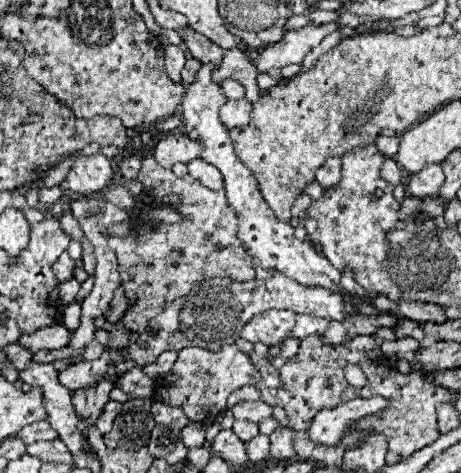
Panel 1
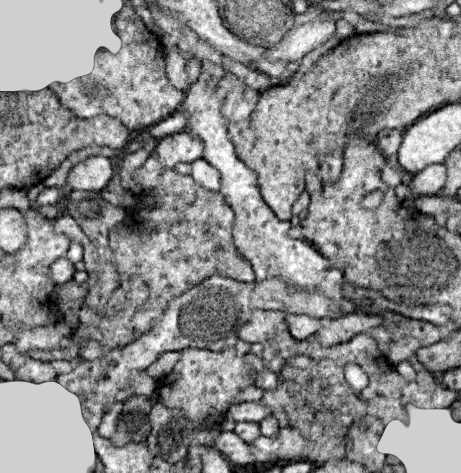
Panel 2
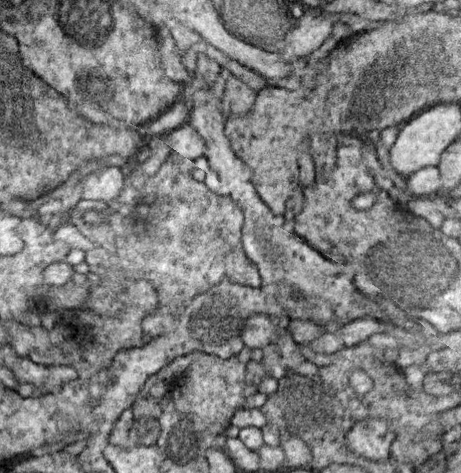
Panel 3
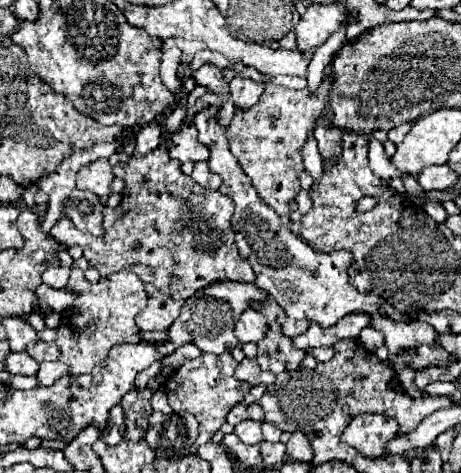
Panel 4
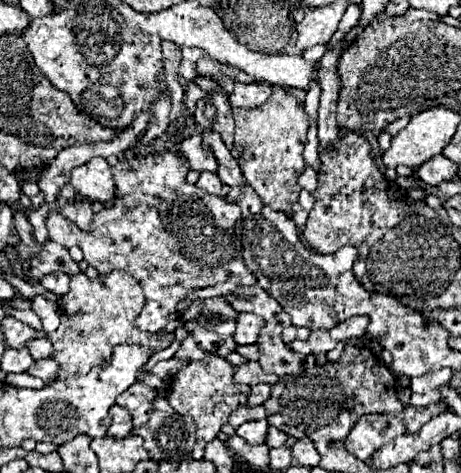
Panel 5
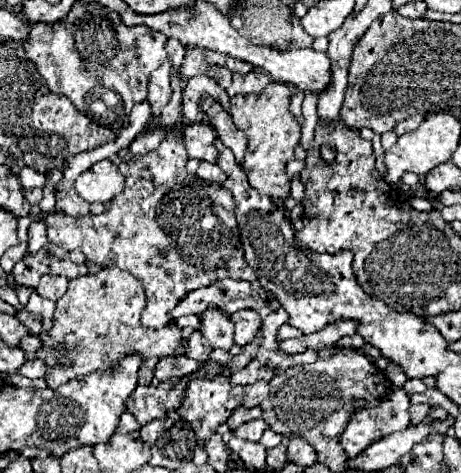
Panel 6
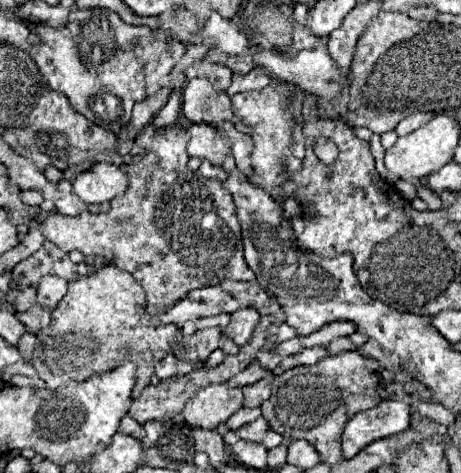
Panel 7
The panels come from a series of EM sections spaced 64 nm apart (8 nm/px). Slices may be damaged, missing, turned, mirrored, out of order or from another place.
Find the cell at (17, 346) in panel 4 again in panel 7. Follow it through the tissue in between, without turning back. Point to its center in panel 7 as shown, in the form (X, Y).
(4, 323)

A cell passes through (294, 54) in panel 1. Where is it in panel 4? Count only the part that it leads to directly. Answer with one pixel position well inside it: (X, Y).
(319, 21)

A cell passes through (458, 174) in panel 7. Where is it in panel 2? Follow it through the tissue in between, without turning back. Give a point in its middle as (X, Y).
(431, 182)

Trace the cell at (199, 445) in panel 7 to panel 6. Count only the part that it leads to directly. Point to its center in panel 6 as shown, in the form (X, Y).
(215, 448)

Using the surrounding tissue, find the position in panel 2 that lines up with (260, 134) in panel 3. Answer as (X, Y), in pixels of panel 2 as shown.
(263, 136)

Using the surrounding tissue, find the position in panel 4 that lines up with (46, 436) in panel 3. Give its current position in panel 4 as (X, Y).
(36, 425)

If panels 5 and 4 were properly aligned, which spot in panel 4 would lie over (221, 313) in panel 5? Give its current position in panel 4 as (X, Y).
(223, 311)

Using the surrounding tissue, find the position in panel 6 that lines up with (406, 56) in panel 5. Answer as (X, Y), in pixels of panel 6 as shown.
(414, 56)

